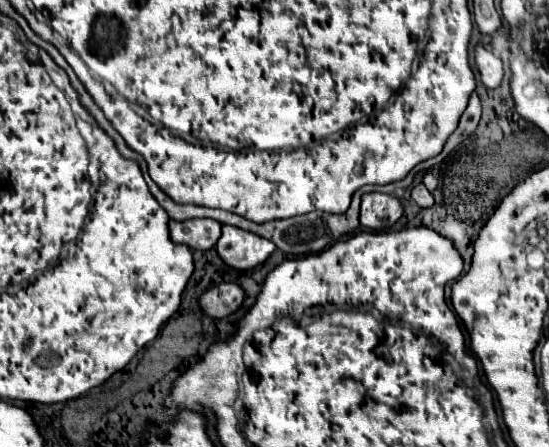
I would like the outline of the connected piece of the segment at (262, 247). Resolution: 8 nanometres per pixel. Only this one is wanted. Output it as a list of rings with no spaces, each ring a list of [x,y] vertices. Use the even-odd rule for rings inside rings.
[[[221,226],[221,238],[215,248],[227,266],[237,270],[249,270],[265,262],[273,254],[275,244],[247,230],[239,230],[235,226]]]

